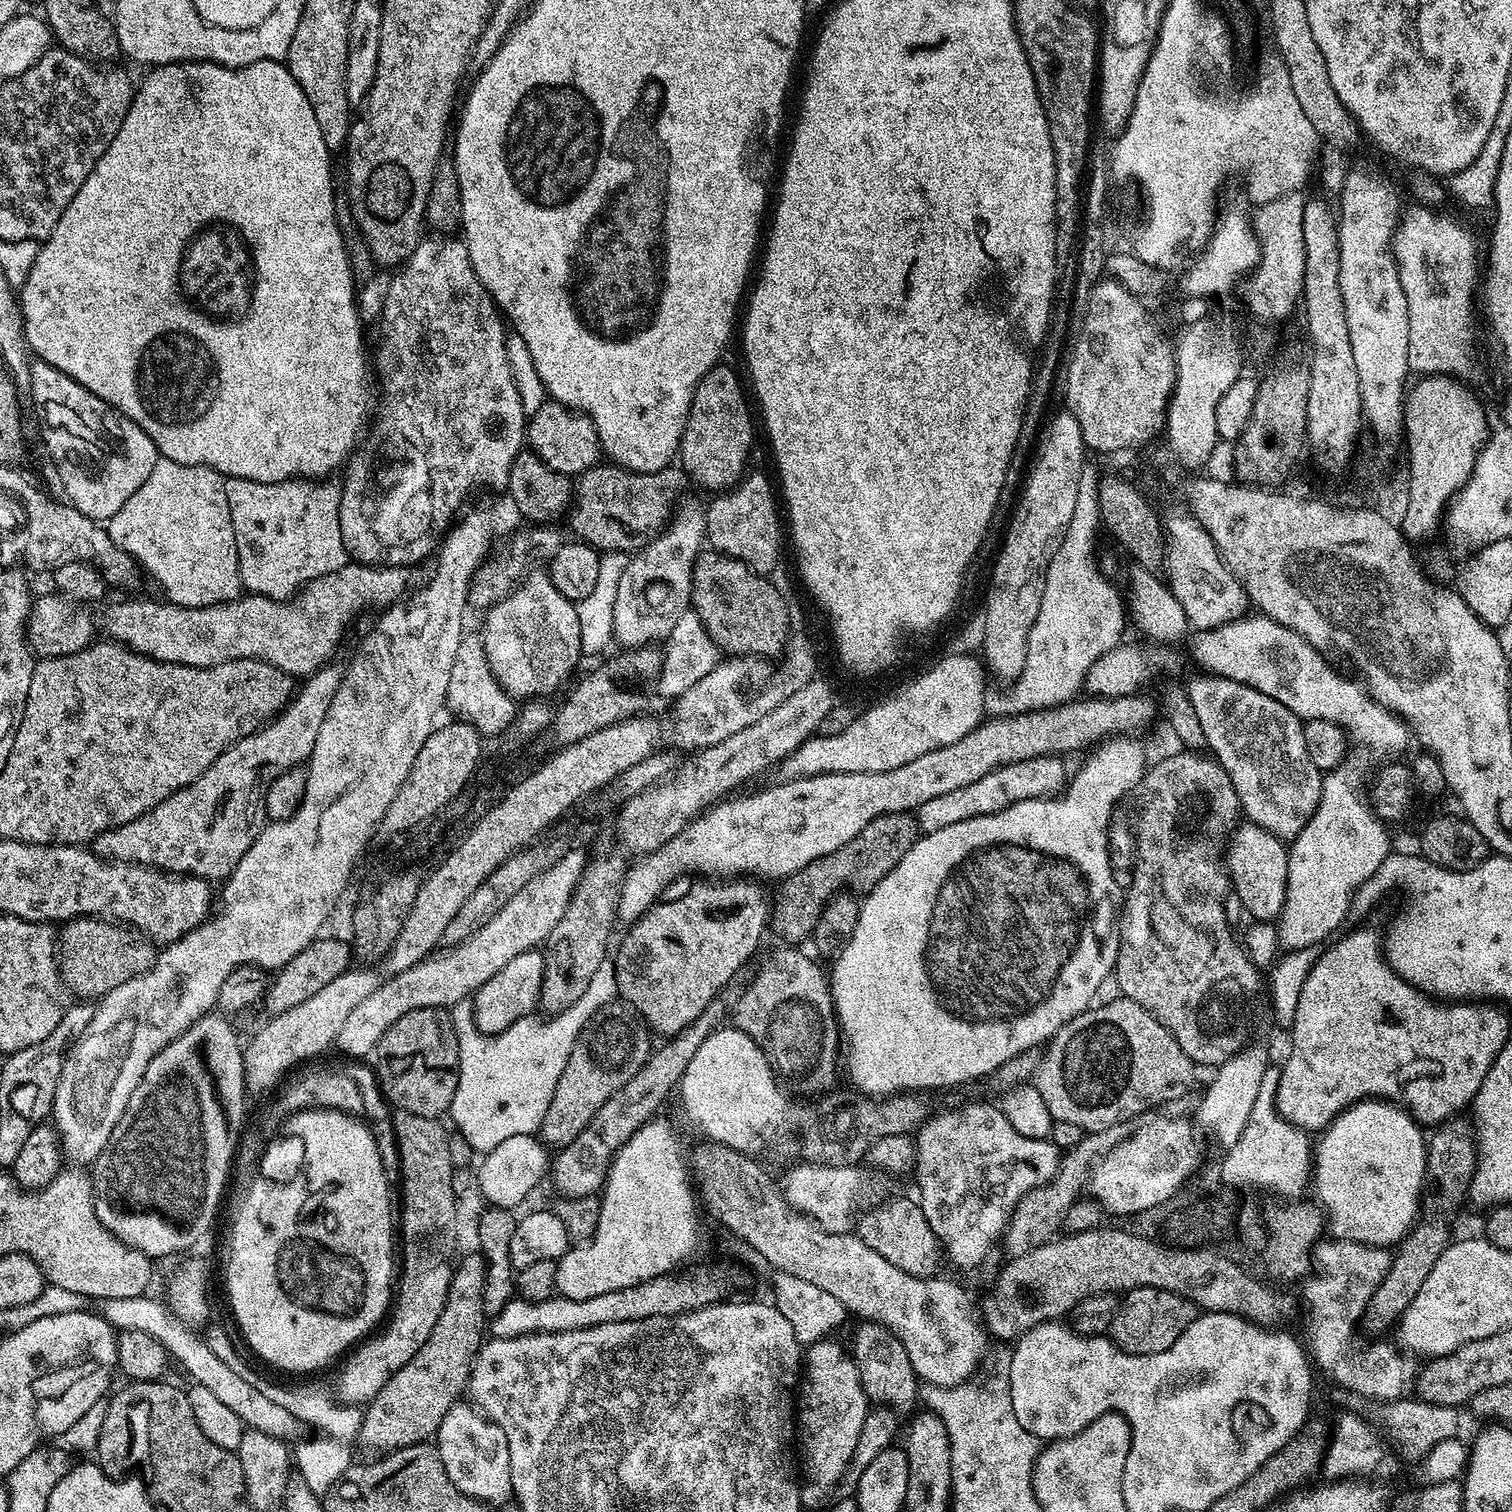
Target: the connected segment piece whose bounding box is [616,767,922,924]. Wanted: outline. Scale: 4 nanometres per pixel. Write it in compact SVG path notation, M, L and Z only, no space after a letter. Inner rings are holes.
M896 768L882 772L850 772L797 777L754 794L732 800L722 800L688 822L682 832L673 836L665 845L637 859L636 864L623 871L617 893L617 919L625 924L638 920L659 899L658 894L678 875L686 870L720 874L722 878L734 878L751 874L764 874L774 880L784 879L790 873L832 853L842 844L856 837L874 818L884 813L905 812L917 809L921 804L919 775L911 769Z

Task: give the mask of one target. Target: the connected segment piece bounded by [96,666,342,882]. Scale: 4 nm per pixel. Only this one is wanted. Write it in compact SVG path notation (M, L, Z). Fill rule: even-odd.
M325 666L307 677L301 683L304 685L300 693L293 700L291 697L290 703L275 719L232 744L197 780L185 788L179 788L161 804L153 804L138 818L125 824L119 823L97 836L100 852L124 856L124 859L152 861L165 874L187 874L209 882L227 881L265 826L264 803L270 786L282 773L303 765L312 755L314 738L318 738L318 726L322 726L322 718L326 718L326 710L340 685L341 669L332 667Z

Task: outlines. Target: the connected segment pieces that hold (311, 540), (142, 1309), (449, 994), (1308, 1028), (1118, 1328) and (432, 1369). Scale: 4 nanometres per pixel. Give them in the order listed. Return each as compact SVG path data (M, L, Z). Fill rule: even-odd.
M229 477L226 482L227 494L232 502L231 524L234 526L235 545L238 547L239 574L241 585L249 592L255 595L268 596L273 600L285 600L293 597L300 590L300 580L308 578L312 574L331 571L336 566L341 566L342 560L349 560L348 552L342 552L345 543L342 542L340 528L340 506L339 497L334 492L330 493L326 489L308 481L308 478L293 478L283 480L280 483L260 483L258 480L242 479L240 477ZM322 537L320 547L316 546L318 540Z
M145 1294L138 1298L103 1301L102 1315L117 1329L141 1332L156 1337L170 1356L185 1360L192 1366L190 1372L192 1384L206 1386L206 1390L217 1395L226 1406L230 1406L230 1410L234 1410L241 1416L248 1428L278 1436L285 1442L291 1441L291 1436L296 1436L302 1431L300 1420L294 1418L290 1410L282 1410L282 1406L270 1402L270 1398L266 1398L266 1394L262 1394L262 1390L258 1390L251 1379L245 1378L241 1372L235 1372L233 1368L226 1366L226 1362L222 1362L222 1358L214 1354L214 1350L203 1337L198 1338L191 1327L177 1319L167 1303L160 1301L159 1304L150 1297L151 1295Z
M533 873L530 882L511 896L502 910L472 933L472 936L458 945L453 945L448 953L425 957L408 970L381 981L378 990L360 1002L346 1018L336 1034L335 1047L352 1055L352 1058L366 1058L376 1046L387 1037L394 1022L412 1009L451 1008L456 1003L473 995L494 974L502 970L518 954L535 949L542 940L552 935L552 921L556 913L556 897L542 882L542 873Z
M1342 937L1321 960L1313 963L1302 986L1299 1008L1290 1029L1292 1049L1288 1061L1282 1064L1278 1082L1278 1114L1293 1127L1314 1134L1327 1128L1345 1108L1373 1098L1399 1102L1421 1126L1440 1126L1463 1113L1460 1111L1464 1104L1475 1101L1508 1029L1496 1009L1499 1007L1464 1004L1458 1010L1452 1008L1455 1007L1431 1002L1420 989L1397 976L1385 960L1378 940Z
M1135 1288L1123 1293L1114 1322L1110 1329L1110 1339L1119 1351L1130 1355L1146 1355L1171 1348L1172 1343L1192 1325L1198 1315L1196 1304L1178 1293L1166 1289Z
M476 1252L455 1267L446 1306L442 1314L438 1314L430 1338L422 1342L418 1354L414 1354L402 1370L395 1372L367 1405L362 1416L362 1432L371 1438L376 1449L380 1450L383 1443L402 1442L423 1434L431 1423L430 1416L445 1414L467 1387L472 1376L472 1362L486 1340L483 1336L486 1332L484 1279L488 1270L485 1257Z

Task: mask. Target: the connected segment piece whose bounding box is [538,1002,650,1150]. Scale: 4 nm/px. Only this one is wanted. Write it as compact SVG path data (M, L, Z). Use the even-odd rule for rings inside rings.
M615 1003L593 1014L592 1025L587 1025L586 1035L577 1043L562 1070L538 1131L540 1143L549 1149L561 1150L574 1142L602 1104L616 1090L621 1090L626 1082L630 1082L632 1076L649 1061L648 1025L633 1008Z

